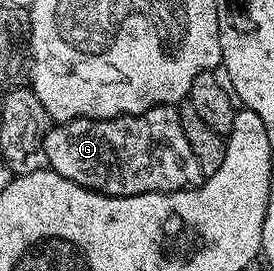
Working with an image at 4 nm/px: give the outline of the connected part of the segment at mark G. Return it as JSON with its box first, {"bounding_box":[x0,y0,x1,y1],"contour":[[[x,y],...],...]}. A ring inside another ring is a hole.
{"bounding_box":[45,105,203,197],"contour":[[[173,105],[153,107],[138,115],[120,115],[114,119],[72,119],[69,123],[50,126],[49,132],[45,135],[45,152],[49,162],[48,170],[59,173],[59,177],[67,177],[67,181],[80,187],[86,187],[88,191],[97,191],[101,195],[110,195],[111,197],[131,197],[132,195],[159,193],[160,191],[184,191],[197,187],[203,178],[199,169],[199,161],[195,161],[195,153],[187,141],[187,133],[183,133],[180,110]]]}

